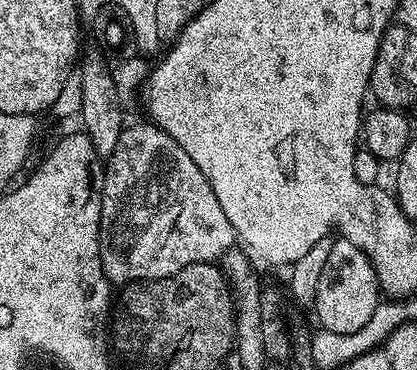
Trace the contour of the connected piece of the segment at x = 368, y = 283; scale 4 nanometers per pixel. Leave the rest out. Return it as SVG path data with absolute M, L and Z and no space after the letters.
M337 240L333 244L333 252L329 252L329 260L325 264L325 272L321 272L321 284L317 288L313 313L319 317L318 325L329 332L352 334L369 324L380 301L379 275L365 252L351 242Z

